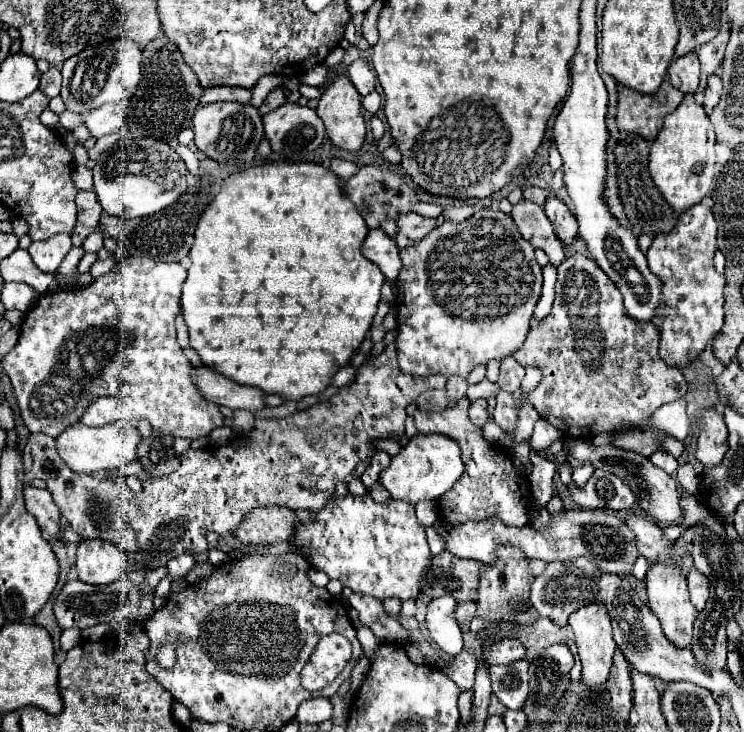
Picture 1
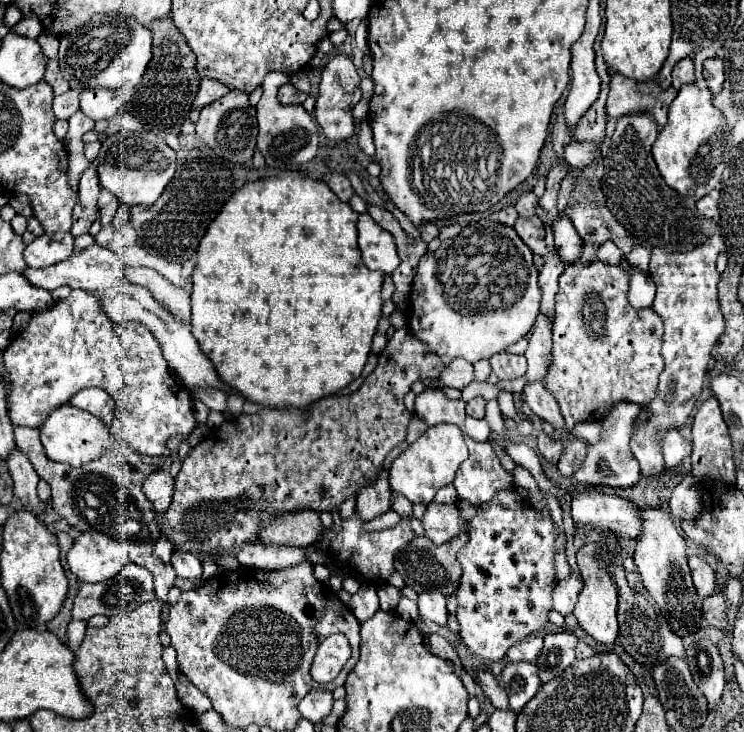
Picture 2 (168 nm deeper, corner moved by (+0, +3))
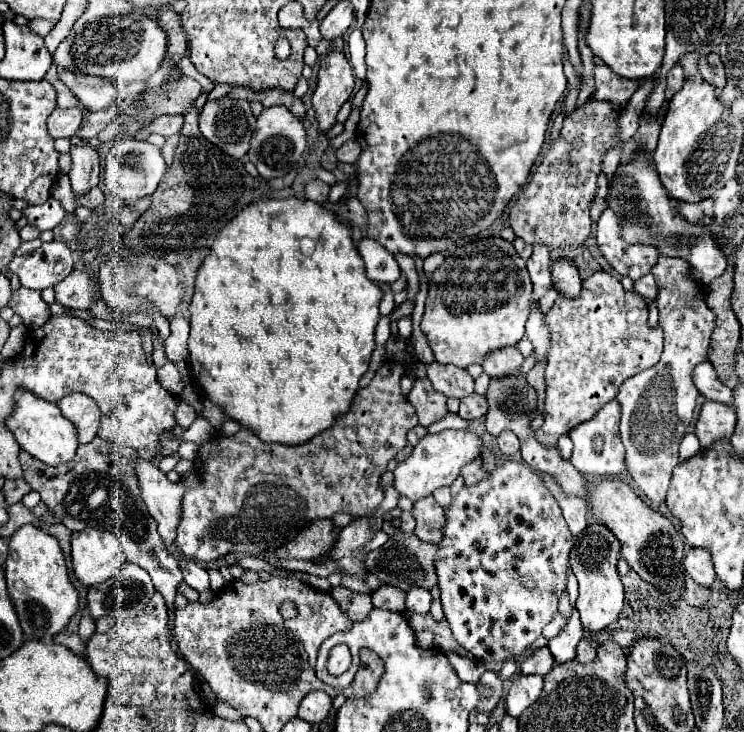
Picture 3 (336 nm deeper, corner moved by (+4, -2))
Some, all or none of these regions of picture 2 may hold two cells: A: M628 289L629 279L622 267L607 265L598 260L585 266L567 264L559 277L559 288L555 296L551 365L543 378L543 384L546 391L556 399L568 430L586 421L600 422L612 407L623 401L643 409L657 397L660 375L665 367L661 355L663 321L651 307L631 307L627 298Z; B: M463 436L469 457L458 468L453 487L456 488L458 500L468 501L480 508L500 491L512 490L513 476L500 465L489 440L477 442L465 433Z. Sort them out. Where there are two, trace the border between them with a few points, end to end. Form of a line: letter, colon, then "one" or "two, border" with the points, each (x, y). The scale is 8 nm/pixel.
A: one
B: one

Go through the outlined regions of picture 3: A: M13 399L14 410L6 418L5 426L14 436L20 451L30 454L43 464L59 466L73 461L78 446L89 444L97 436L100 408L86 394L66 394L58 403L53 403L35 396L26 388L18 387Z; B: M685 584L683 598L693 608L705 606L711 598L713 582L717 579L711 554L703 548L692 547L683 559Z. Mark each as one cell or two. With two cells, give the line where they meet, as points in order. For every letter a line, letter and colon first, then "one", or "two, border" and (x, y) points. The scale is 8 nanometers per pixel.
A: two, border (57, 403), (57, 408), (73, 424), (76, 430), (76, 440), (79, 444)
B: two, border (684, 569), (697, 583), (709, 587)

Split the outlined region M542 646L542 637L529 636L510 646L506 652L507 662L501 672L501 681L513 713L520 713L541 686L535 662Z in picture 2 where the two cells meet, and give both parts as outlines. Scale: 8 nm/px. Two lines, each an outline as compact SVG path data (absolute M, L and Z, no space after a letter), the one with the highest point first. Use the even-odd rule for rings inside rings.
M525 637L522 641L510 646L505 655L505 660L512 663L535 663L543 646L542 637Z
M506 662L501 675L503 689L509 697L510 710L518 714L541 686L537 666L529 662Z

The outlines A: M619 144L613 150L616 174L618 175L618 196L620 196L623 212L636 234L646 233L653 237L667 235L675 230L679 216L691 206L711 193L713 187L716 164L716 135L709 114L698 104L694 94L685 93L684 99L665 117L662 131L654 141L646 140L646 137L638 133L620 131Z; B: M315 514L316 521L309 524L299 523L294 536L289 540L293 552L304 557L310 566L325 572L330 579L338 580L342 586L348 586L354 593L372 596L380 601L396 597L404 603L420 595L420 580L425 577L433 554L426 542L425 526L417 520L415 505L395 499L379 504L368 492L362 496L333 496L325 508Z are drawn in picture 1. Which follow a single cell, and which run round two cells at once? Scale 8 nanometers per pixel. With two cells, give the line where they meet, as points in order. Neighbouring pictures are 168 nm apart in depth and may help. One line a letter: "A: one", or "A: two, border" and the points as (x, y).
A: two, border (651, 141), (648, 146), (648, 170), (651, 179), (667, 203), (677, 212)
B: one

